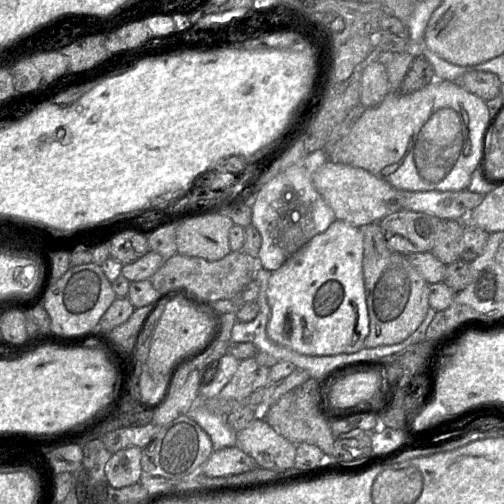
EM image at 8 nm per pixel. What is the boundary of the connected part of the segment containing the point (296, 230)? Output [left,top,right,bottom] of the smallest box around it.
[249,149,336,272]

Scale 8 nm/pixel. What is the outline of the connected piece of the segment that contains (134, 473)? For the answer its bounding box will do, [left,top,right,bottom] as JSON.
[105,447,143,489]

